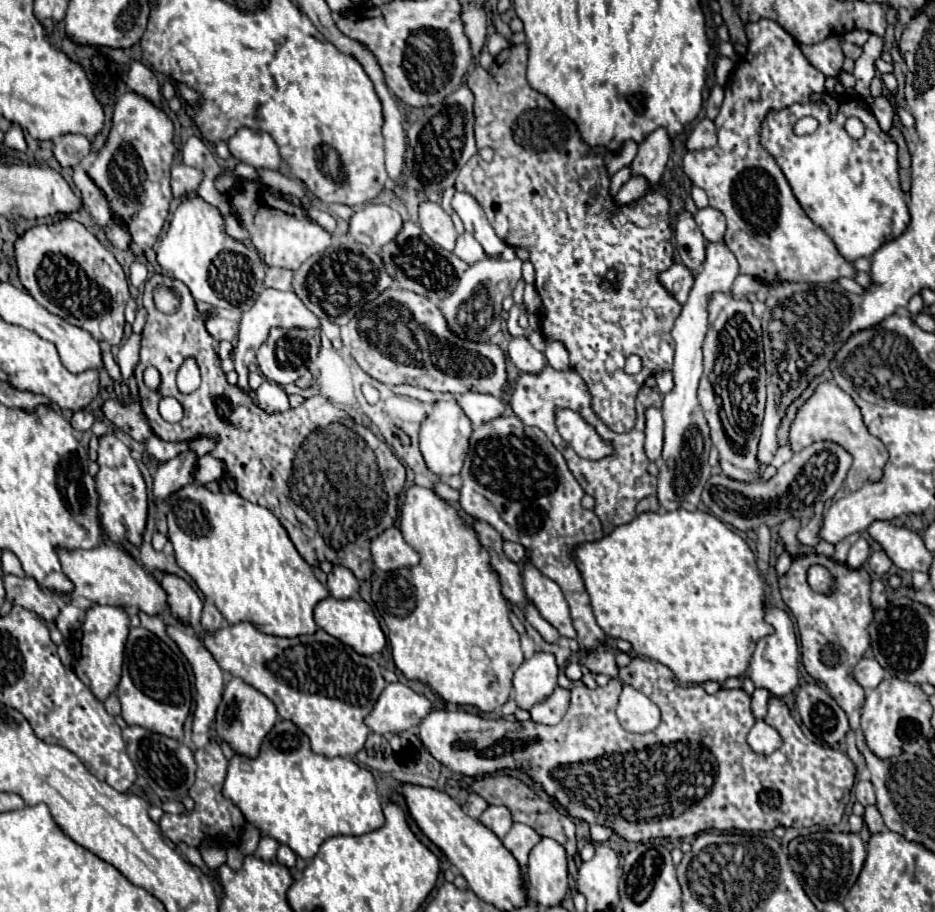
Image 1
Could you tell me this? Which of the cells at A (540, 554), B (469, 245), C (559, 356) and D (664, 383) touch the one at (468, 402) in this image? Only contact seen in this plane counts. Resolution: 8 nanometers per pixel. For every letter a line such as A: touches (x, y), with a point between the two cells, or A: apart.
A: touches (488, 420)
B: apart
C: apart
D: apart

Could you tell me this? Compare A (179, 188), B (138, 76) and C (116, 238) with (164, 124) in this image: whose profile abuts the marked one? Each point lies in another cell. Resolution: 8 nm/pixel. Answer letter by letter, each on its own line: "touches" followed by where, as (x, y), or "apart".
A: touches (170, 180)
B: touches (145, 98)
C: touches (127, 232)

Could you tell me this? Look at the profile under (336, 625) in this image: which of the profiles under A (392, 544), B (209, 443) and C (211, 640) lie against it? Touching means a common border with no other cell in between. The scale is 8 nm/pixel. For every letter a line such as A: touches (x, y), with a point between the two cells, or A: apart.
A: apart
B: apart
C: touches (345, 643)

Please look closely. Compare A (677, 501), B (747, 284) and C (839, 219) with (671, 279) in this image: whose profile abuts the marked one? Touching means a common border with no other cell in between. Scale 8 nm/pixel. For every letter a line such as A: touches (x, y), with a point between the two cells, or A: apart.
A: touches (689, 289)
B: apart
C: apart

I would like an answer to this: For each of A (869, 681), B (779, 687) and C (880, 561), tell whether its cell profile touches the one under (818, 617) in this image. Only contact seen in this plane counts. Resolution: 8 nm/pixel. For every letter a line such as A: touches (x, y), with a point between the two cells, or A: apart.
A: touches (856, 678)
B: touches (798, 642)
C: touches (869, 571)

